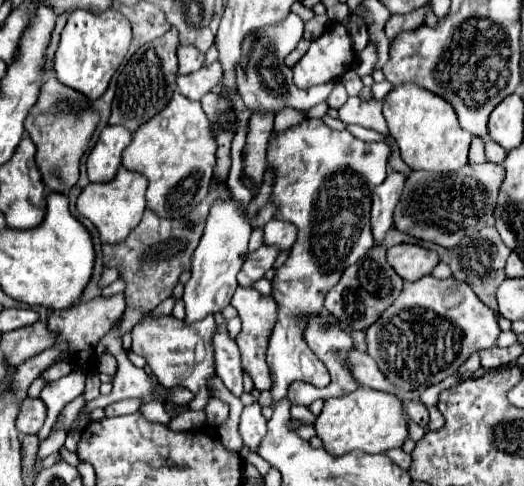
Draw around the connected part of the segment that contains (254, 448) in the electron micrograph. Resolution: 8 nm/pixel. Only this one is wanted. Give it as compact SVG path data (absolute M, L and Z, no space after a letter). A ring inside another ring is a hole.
M258 403L244 407L242 417L240 417L240 437L252 453L258 453L258 447L266 435L266 423L268 421L264 419Z

